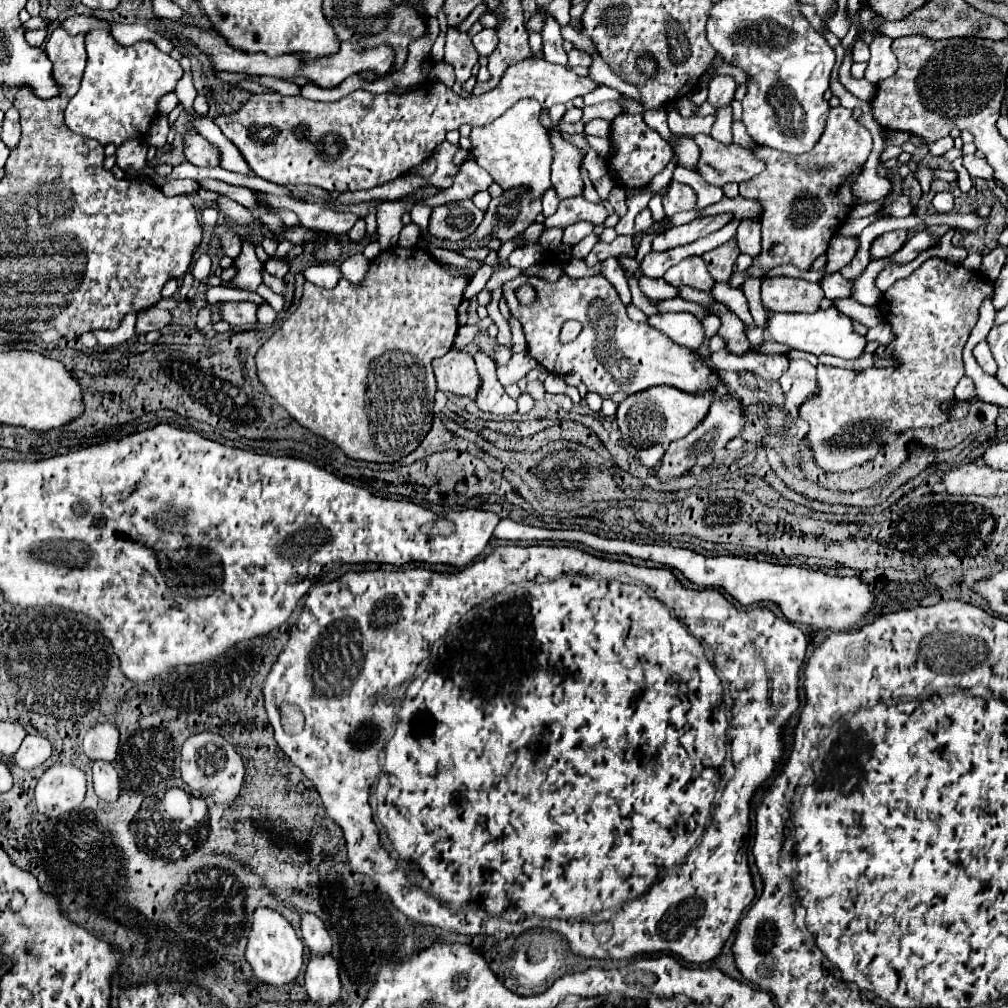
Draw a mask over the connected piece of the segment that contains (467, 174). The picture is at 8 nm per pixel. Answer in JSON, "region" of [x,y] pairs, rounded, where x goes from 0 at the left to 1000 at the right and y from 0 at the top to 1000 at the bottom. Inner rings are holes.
{"region":[[[463,157],[459,159],[459,163],[455,163],[451,183],[430,196],[424,196],[424,200],[428,204],[438,204],[443,200],[459,198],[459,196],[469,196],[469,192],[473,192],[475,188],[483,188],[487,181],[489,181],[487,173],[481,171],[473,161],[469,161],[469,157]]]}

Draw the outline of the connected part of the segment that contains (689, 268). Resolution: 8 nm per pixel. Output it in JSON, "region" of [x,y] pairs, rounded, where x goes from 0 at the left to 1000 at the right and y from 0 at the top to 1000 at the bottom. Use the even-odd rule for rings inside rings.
{"region":[[[684,254],[676,258],[672,264],[664,266],[658,274],[666,284],[686,284],[693,290],[707,290],[709,278],[703,274],[701,264],[695,254]]]}

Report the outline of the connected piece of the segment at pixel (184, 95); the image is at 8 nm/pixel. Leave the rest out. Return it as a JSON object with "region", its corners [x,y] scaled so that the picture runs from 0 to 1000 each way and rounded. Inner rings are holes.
{"region":[[[184,69],[184,73],[182,73],[182,77],[176,81],[174,93],[180,103],[182,103],[183,107],[187,111],[191,112],[191,116],[196,116],[196,114],[191,109],[191,100],[195,95],[195,90],[190,84],[190,80],[186,76],[183,78],[183,75],[189,75],[188,73],[188,69]]]}

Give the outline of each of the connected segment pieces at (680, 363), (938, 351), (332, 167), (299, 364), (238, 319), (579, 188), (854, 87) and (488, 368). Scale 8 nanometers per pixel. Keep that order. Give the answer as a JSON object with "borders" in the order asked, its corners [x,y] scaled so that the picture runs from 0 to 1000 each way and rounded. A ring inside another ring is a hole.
{"borders":[[[[559,270],[553,280],[543,280],[543,278],[535,276],[535,274],[515,272],[513,274],[513,284],[517,284],[517,282],[527,282],[529,286],[533,286],[531,302],[519,304],[519,302],[513,300],[511,280],[505,280],[505,284],[499,284],[499,294],[501,294],[501,300],[507,306],[509,313],[519,323],[519,329],[521,329],[521,335],[523,335],[523,349],[543,369],[553,371],[553,373],[563,373],[563,371],[570,369],[570,371],[576,373],[576,379],[582,383],[582,387],[588,387],[588,389],[596,391],[596,395],[606,395],[612,401],[620,393],[630,391],[634,387],[640,387],[644,383],[652,383],[652,381],[664,381],[664,383],[670,383],[670,385],[680,387],[680,389],[699,389],[699,387],[705,385],[701,375],[703,375],[703,371],[707,367],[688,347],[672,343],[670,339],[660,335],[660,331],[656,331],[654,327],[648,327],[644,321],[628,319],[620,310],[620,302],[616,300],[614,292],[610,290],[608,282],[602,276],[586,274],[586,276],[568,278]],[[563,317],[576,319],[578,327],[574,331],[574,337],[568,337],[564,341],[557,341],[555,339],[555,329],[557,329],[557,323]]],[[[922,256],[904,274],[876,290],[876,315],[888,333],[878,343],[878,355],[886,355],[890,363],[856,369],[811,363],[813,387],[793,403],[793,415],[803,421],[799,437],[809,460],[820,468],[838,468],[864,456],[878,440],[880,431],[957,415],[961,399],[949,397],[945,385],[957,373],[953,349],[979,296],[985,296],[981,278],[934,256]],[[939,397],[943,397],[943,405],[936,407]]],[[[523,58],[505,65],[499,71],[495,83],[475,95],[467,93],[463,97],[457,97],[438,81],[424,81],[414,89],[402,93],[370,93],[364,89],[352,89],[332,101],[313,101],[301,97],[299,93],[279,95],[277,91],[261,91],[251,93],[235,111],[217,115],[213,123],[237,147],[237,151],[257,177],[277,185],[311,183],[336,192],[346,188],[366,188],[404,173],[404,169],[418,163],[430,153],[432,145],[441,139],[441,133],[445,129],[453,129],[457,123],[485,123],[517,97],[531,97],[539,107],[547,107],[549,103],[561,103],[570,95],[580,95],[590,85],[592,83],[586,77],[576,77],[561,65],[543,62],[539,58]]],[[[398,244],[386,246],[386,248],[378,250],[372,258],[368,258],[368,264],[366,264],[362,276],[354,284],[342,276],[338,276],[334,280],[334,284],[328,288],[313,284],[309,280],[303,280],[301,282],[301,294],[299,294],[295,308],[279,321],[279,325],[265,339],[261,339],[261,343],[253,351],[257,377],[263,383],[263,387],[267,389],[267,393],[273,395],[273,399],[277,403],[281,403],[289,411],[289,415],[293,415],[299,423],[307,425],[314,433],[320,433],[320,435],[328,437],[330,440],[334,440],[346,454],[364,456],[364,458],[392,458],[392,456],[404,452],[406,448],[410,448],[428,425],[430,393],[434,387],[428,359],[430,359],[430,355],[436,355],[449,345],[449,333],[453,327],[453,306],[459,298],[459,290],[463,284],[465,284],[463,274],[447,272],[445,264],[436,262],[420,246],[418,246],[418,256],[414,256],[412,246],[398,246]]],[[[215,300],[213,304],[217,304],[219,315],[225,317],[229,323],[249,321],[255,317],[253,315],[255,302],[251,302],[251,300]]],[[[545,127],[545,139],[549,145],[549,165],[547,165],[547,181],[555,192],[555,196],[574,194],[578,192],[578,181],[574,175],[574,165],[578,161],[576,149],[566,143],[553,127]]],[[[838,56],[838,58],[836,58],[836,65],[834,65],[834,69],[832,69],[832,79],[834,79],[834,83],[836,83],[846,95],[850,95],[850,97],[854,97],[854,99],[858,99],[858,101],[864,101],[866,95],[868,95],[868,87],[866,87],[858,77],[856,77],[856,79],[848,79],[848,77],[844,75],[842,67],[844,67],[844,60]]],[[[473,349],[469,355],[473,361],[473,369],[477,373],[477,385],[471,395],[473,405],[487,411],[511,411],[513,409],[511,397],[507,397],[507,393],[493,377],[493,371],[491,371],[493,361],[481,349]]]]}

